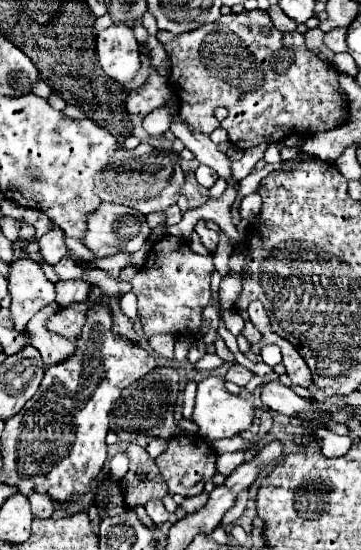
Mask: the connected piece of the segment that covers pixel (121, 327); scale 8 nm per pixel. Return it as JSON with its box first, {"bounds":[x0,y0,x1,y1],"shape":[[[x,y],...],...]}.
{"bounds":[111,299,137,343],"shape":[[[111,299],[111,305],[115,307],[115,331],[117,331],[117,335],[123,335],[123,337],[127,337],[129,341],[137,343],[137,333],[133,331],[133,323],[121,313],[119,301],[113,301],[113,299]]]}

